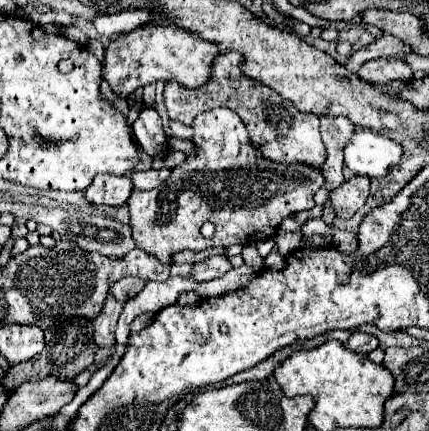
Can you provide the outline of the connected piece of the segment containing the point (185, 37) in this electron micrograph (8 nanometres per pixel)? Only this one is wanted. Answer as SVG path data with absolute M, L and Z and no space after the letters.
M175 25L139 27L139 31L131 31L123 37L117 37L105 47L103 79L121 99L127 99L137 87L155 81L177 81L189 89L195 89L211 81L213 61L219 53L221 51L217 43L199 39L199 35L195 35L193 31L179 29Z

